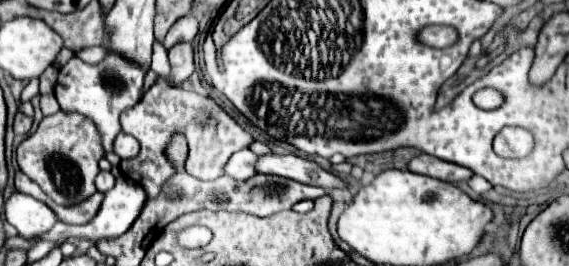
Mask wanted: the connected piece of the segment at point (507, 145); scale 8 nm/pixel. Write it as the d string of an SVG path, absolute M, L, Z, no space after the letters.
M505 127L495 138L493 148L503 158L521 158L527 156L534 146L530 132L520 127Z

